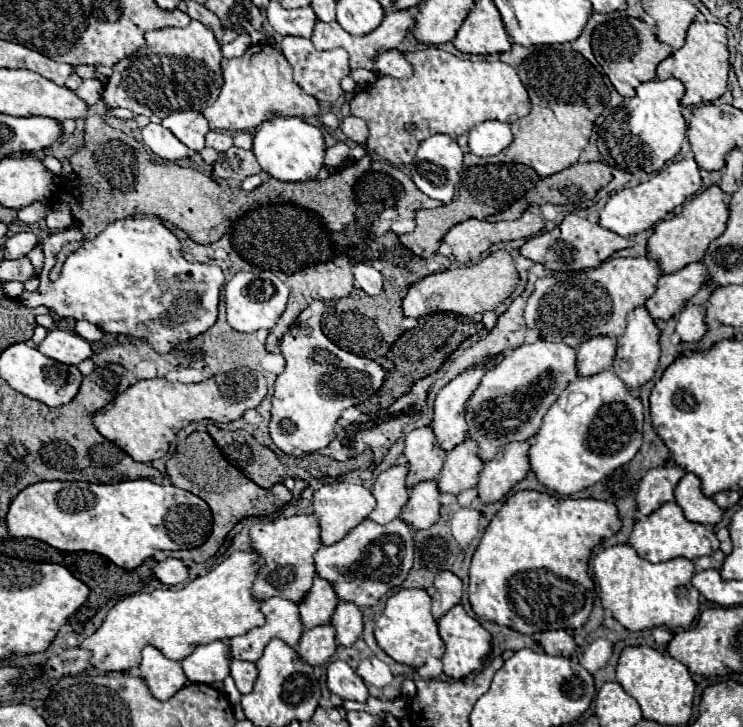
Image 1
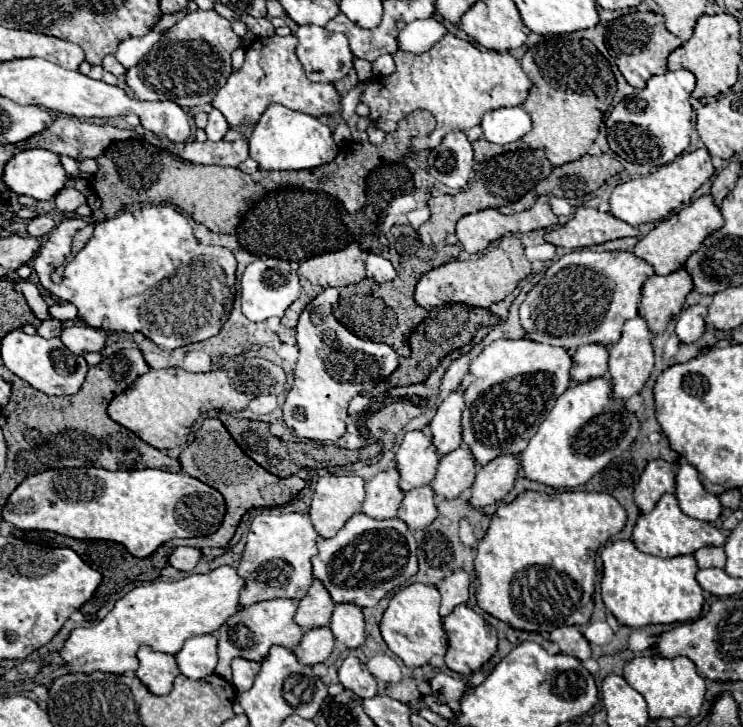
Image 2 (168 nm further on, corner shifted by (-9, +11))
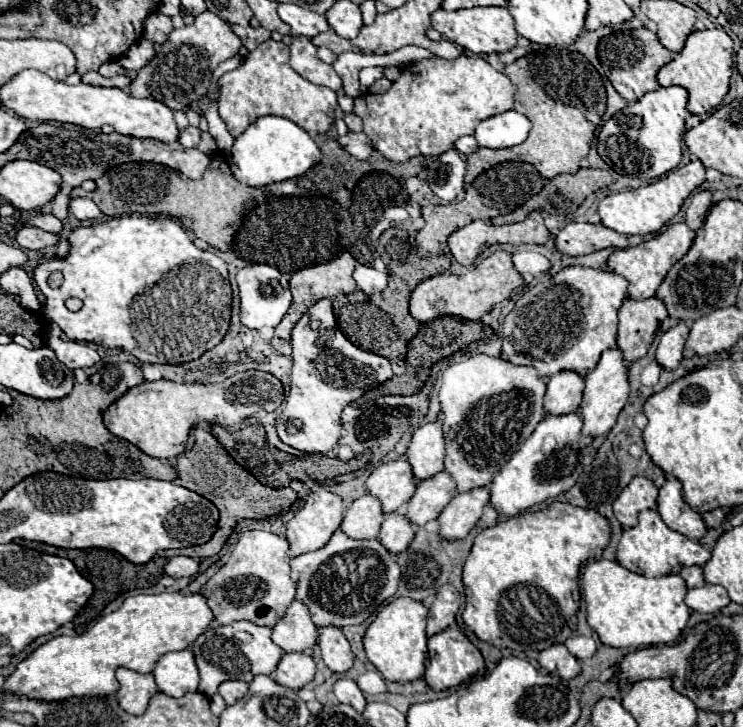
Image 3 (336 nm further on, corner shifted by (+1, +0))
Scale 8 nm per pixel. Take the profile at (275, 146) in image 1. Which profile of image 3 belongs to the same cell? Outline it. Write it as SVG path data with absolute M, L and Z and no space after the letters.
M266 115L256 119L232 145L230 169L234 177L250 187L264 187L278 181L286 181L292 177L300 177L314 163L320 161L320 149L310 139L310 135L284 117Z

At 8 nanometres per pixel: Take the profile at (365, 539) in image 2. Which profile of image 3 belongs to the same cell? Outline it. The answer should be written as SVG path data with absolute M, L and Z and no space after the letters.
M336 531L324 547L294 557L290 567L290 577L298 583L296 599L308 607L316 627L360 625L378 605L396 593L400 583L396 557L388 553L378 539L356 541L342 531Z

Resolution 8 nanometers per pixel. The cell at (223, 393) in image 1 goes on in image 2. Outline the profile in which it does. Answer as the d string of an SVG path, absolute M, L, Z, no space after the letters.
M258 358L258 372L248 372L246 368L238 370L212 370L206 374L190 374L182 368L164 368L164 370L150 370L138 376L132 386L128 386L122 394L118 394L110 406L108 416L118 422L120 426L128 428L136 436L140 436L146 444L168 450L174 446L186 444L186 436L196 422L196 418L208 410L224 410L224 412L238 412L244 410L252 396L262 394L282 394L286 384L284 370L268 360Z

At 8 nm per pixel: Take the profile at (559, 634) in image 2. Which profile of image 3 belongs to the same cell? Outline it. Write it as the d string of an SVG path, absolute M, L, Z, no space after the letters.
M552 645L538 653L538 663L552 675L558 675L562 679L574 679L580 675L580 663L576 657L570 655L570 651L564 645Z

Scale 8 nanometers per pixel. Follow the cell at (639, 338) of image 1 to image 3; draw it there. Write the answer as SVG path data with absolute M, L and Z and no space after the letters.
M608 349L602 353L598 365L594 367L594 371L590 371L584 377L584 399L580 403L580 415L582 415L582 435L590 435L590 437L602 437L608 435L610 429L616 423L618 413L622 411L622 407L626 405L630 393L630 385L628 385L628 367L626 361L622 359L622 353L618 349Z

